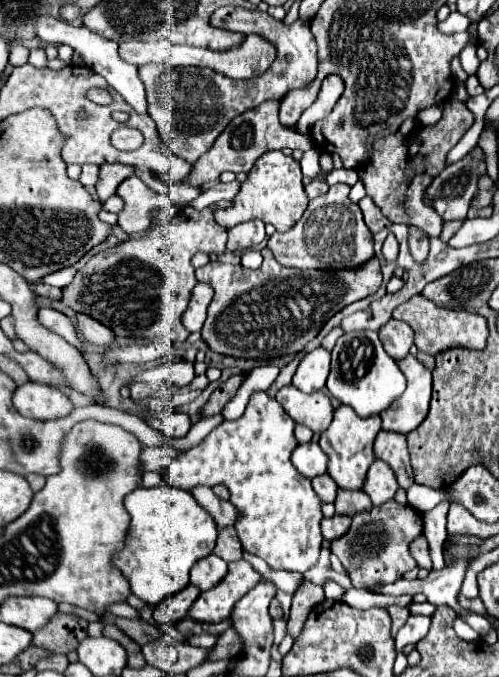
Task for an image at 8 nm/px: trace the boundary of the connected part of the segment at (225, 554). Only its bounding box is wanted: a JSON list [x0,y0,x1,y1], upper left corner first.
[214,528,242,562]

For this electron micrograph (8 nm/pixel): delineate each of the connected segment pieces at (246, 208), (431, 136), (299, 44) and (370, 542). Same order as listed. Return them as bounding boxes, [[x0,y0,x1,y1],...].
[[214,150,308,232],[358,98,474,236],[138,6,316,164],[330,500,424,588]]

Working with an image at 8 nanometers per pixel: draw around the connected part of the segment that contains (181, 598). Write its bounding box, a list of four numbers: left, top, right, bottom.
[154,584,200,624]

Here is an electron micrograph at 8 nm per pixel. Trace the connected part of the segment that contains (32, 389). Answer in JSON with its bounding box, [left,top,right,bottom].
[12,380,72,420]

